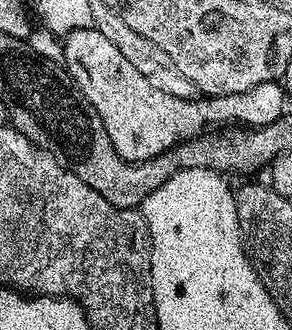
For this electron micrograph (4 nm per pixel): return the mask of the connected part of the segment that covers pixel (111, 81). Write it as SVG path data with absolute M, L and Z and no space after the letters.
M97 28L71 30L63 38L63 43L65 71L85 95L87 102L95 106L107 130L107 138L111 138L111 146L115 146L124 160L154 160L168 148L200 136L214 127L209 120L211 102L208 98L180 100L151 86L151 82L147 82L147 78L143 78L143 74L139 74L139 70L135 70L135 66L131 66L131 62L127 62L127 58L123 58L119 49L103 38Z

